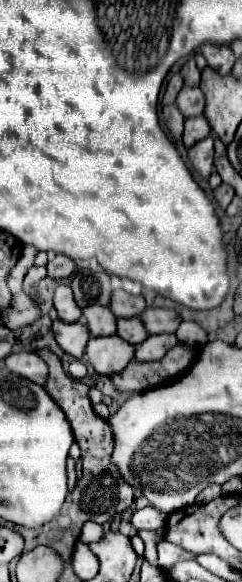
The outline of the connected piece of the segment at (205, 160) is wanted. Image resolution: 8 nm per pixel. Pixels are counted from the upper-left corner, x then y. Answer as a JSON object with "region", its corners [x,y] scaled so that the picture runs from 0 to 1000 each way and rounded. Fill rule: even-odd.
{"region":[[[851,235],[851,239],[818,242],[810,249],[793,249],[777,256],[777,270],[785,270],[802,290],[843,308],[860,308],[860,301],[876,294],[876,280],[884,280],[884,239],[876,235]]]}

